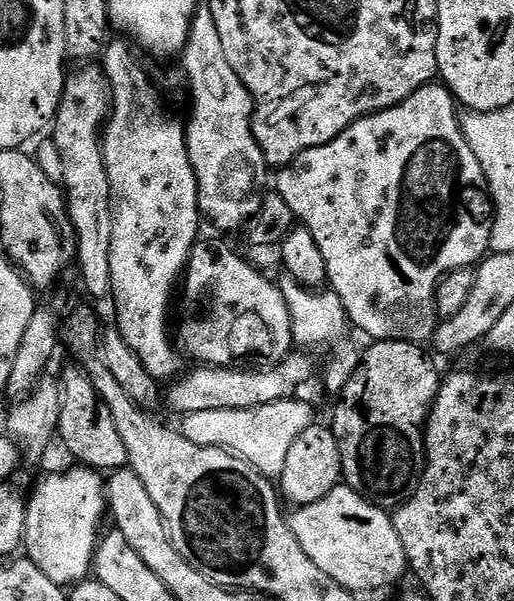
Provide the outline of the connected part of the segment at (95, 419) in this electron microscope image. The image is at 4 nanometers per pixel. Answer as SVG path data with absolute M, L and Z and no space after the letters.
M77 365L67 368L59 377L62 391L61 419L57 435L59 441L79 461L80 464L96 471L118 472L128 466L128 452L121 435L117 432L117 425L113 422L113 415L109 407L96 393L86 372Z

